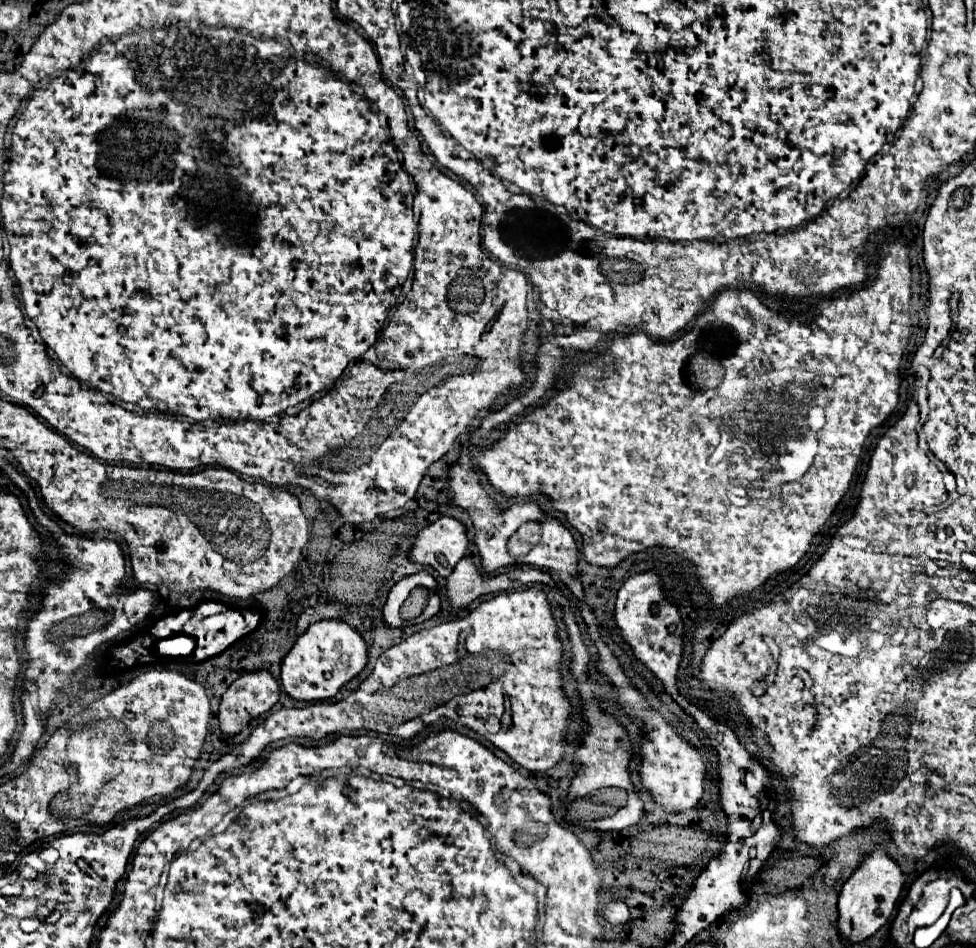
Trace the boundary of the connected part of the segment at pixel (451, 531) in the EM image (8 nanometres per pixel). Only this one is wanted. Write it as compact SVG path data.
M440 517L422 529L412 545L410 561L434 567L442 577L448 577L454 565L468 553L466 525L456 517Z

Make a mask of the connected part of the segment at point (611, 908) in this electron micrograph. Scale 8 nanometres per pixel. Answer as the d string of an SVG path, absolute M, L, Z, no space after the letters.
M616 901L616 903L610 903L610 905L604 909L604 917L606 917L606 921L618 925L618 923L626 923L626 921L630 919L630 913L628 913L626 903Z

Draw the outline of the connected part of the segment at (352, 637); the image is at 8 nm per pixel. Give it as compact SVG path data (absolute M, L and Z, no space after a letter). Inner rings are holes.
M322 619L312 623L304 635L300 635L294 643L294 647L290 649L290 653L284 657L282 661L282 685L284 691L292 697L292 699L300 699L300 701L322 701L322 699L330 699L334 697L348 681L352 681L368 663L368 645L364 641L364 637L360 635L360 631L356 631L354 627L350 627L346 621L342 619Z

